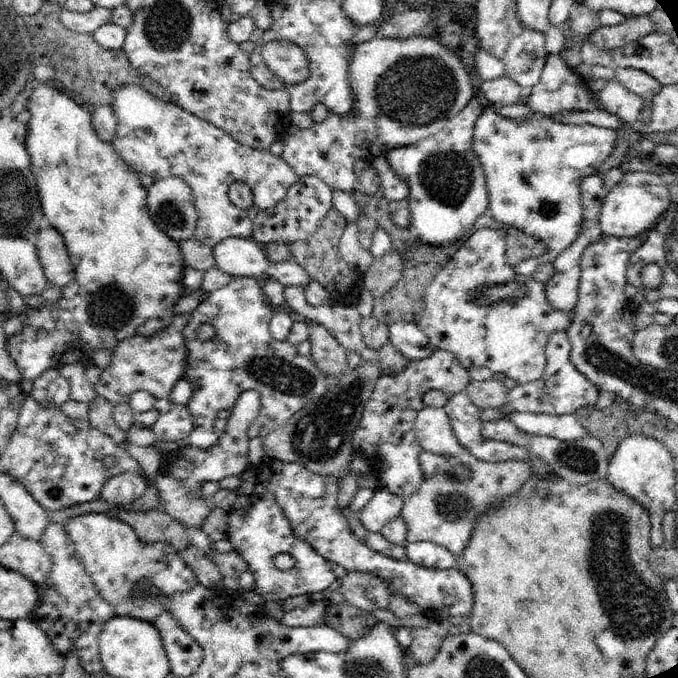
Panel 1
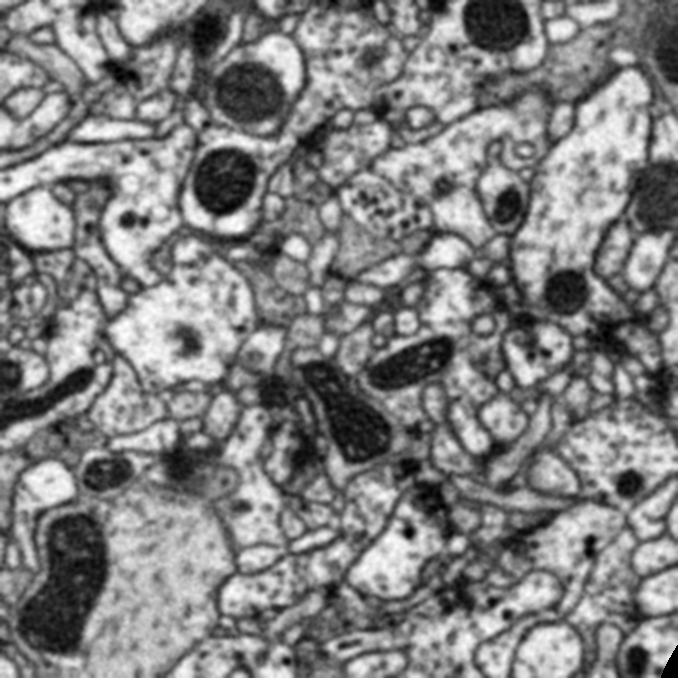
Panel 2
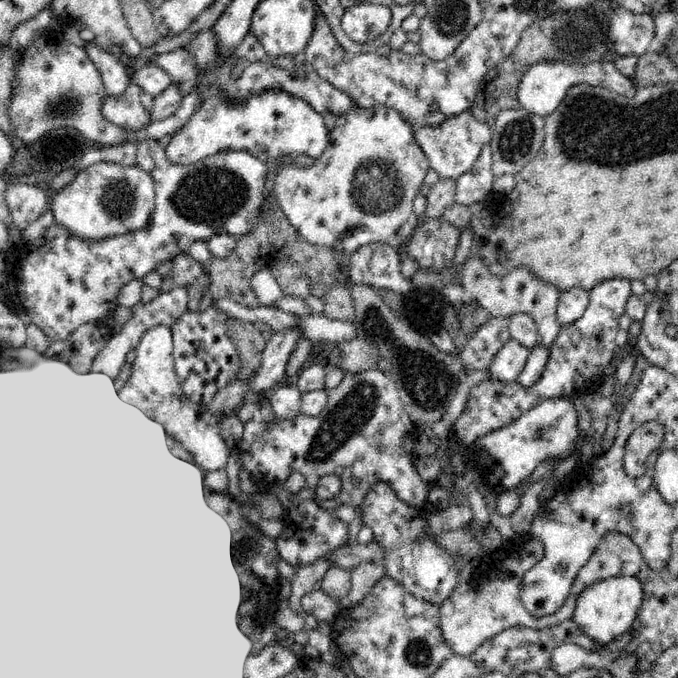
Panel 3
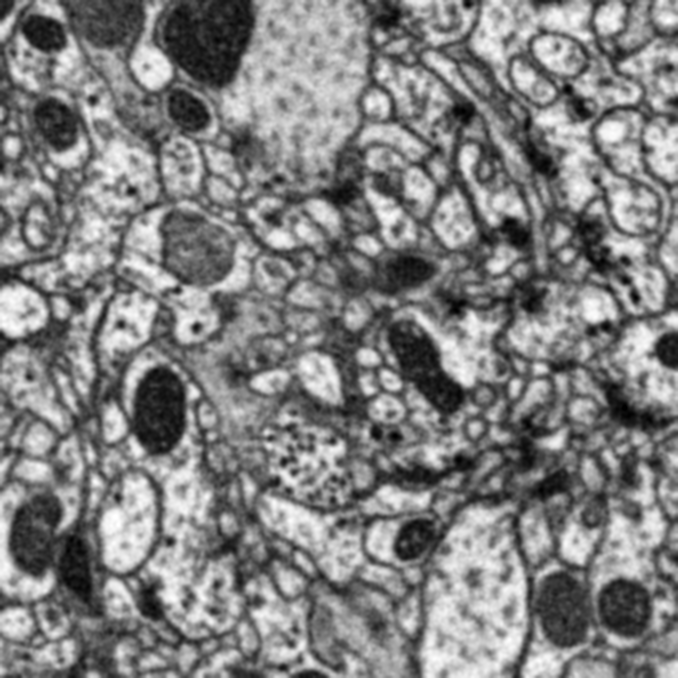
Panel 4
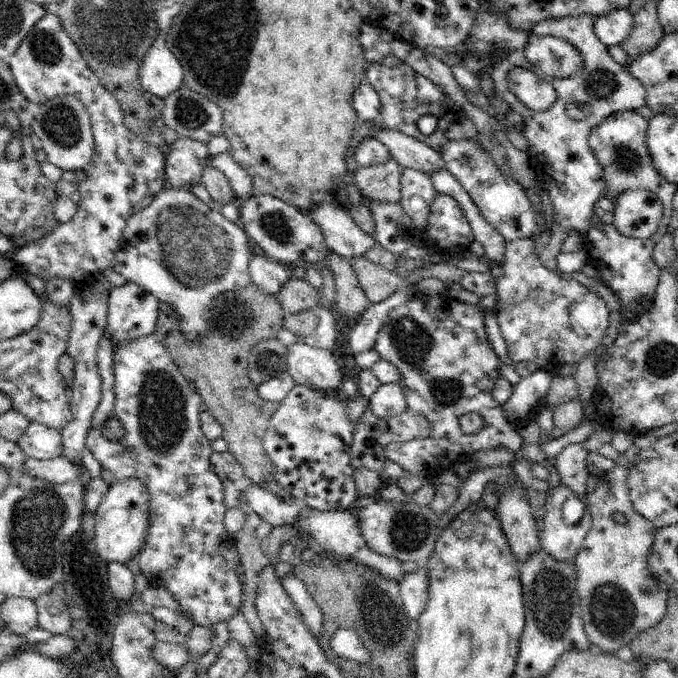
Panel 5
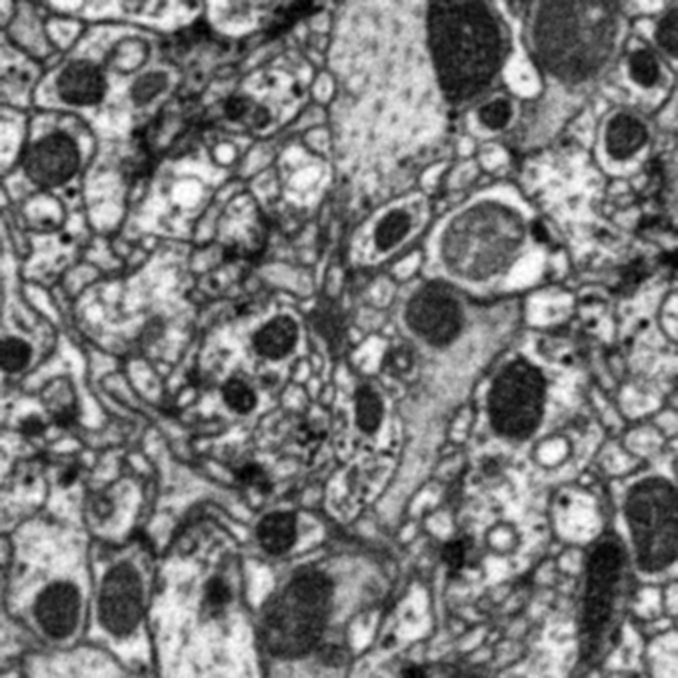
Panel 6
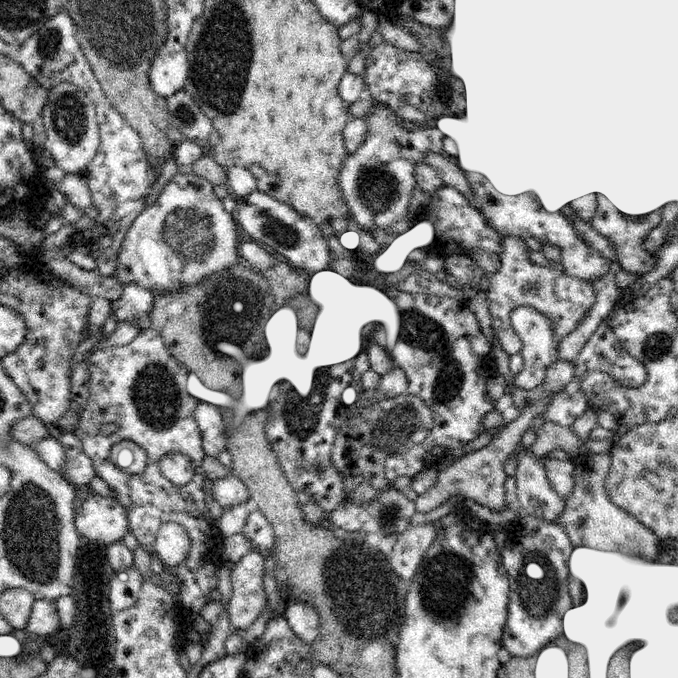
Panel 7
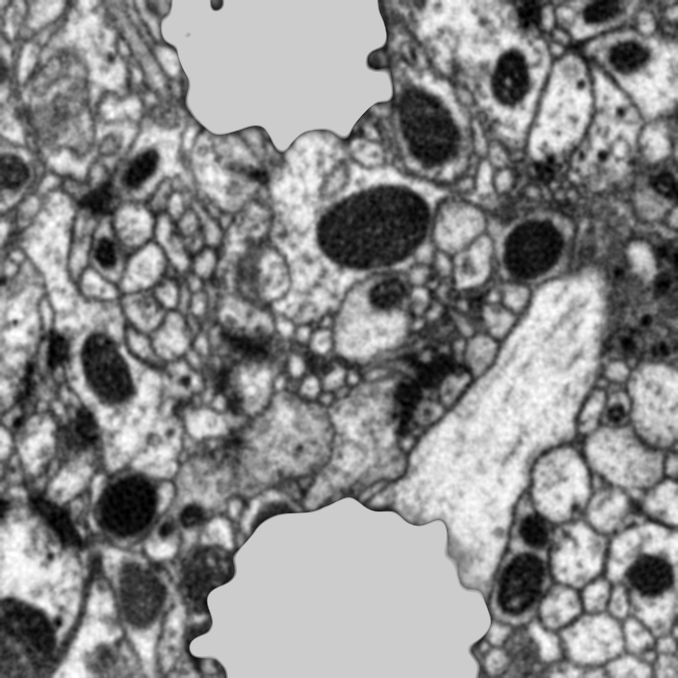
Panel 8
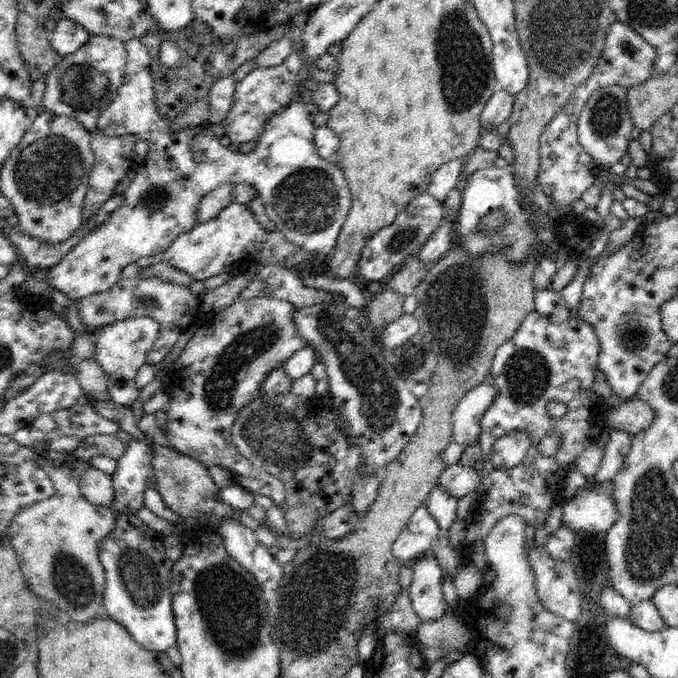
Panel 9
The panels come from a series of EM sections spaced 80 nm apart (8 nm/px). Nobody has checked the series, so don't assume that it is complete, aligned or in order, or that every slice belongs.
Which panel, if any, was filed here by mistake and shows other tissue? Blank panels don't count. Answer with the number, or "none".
8

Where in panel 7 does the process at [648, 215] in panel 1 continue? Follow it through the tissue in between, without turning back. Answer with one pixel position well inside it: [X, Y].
[0, 328]

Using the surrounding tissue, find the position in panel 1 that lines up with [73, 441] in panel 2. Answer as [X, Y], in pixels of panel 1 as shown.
[611, 422]

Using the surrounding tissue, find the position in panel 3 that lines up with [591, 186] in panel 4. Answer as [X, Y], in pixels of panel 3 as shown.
[556, 540]

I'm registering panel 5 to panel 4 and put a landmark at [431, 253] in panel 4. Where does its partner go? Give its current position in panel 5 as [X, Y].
[428, 248]

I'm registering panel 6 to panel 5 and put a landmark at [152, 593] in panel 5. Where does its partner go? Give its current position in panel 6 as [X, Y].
[534, 590]

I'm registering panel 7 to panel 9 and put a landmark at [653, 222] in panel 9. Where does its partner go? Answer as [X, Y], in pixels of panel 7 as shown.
[22, 235]

